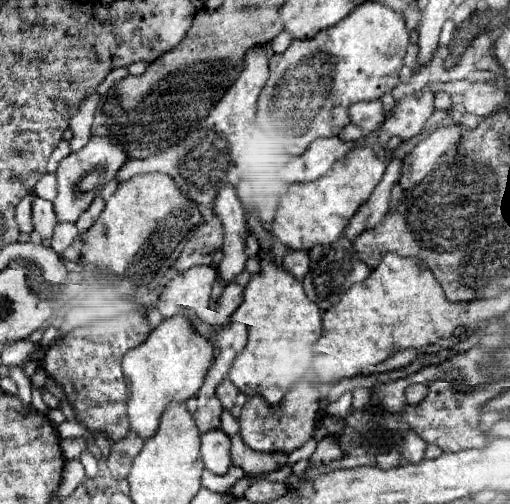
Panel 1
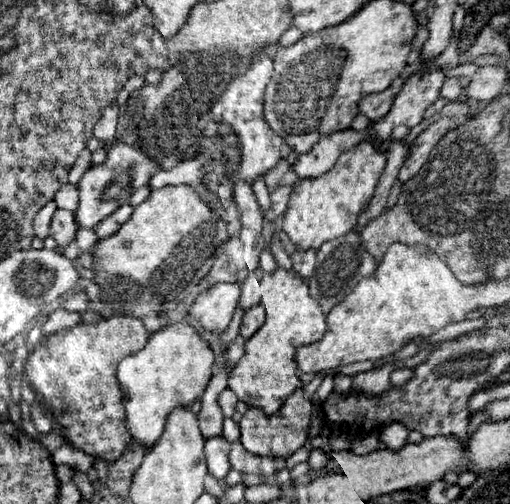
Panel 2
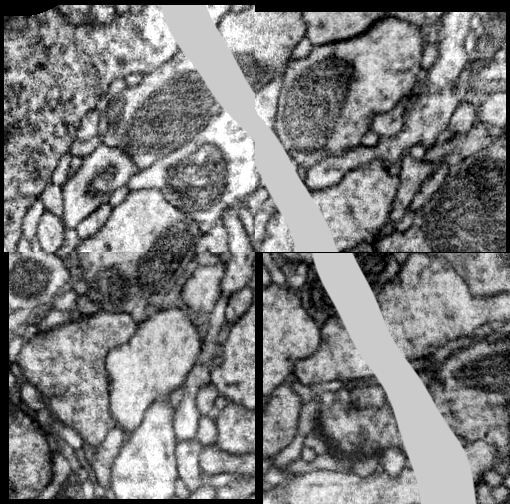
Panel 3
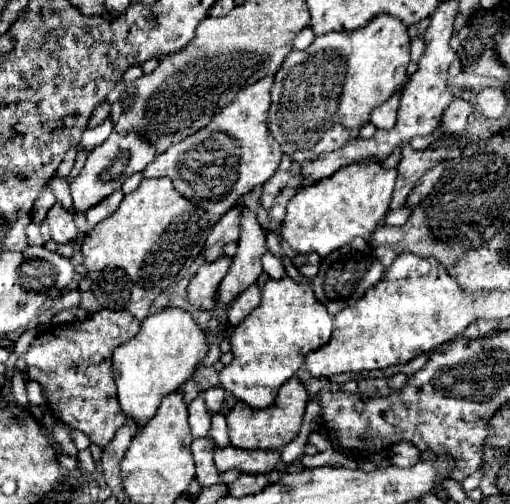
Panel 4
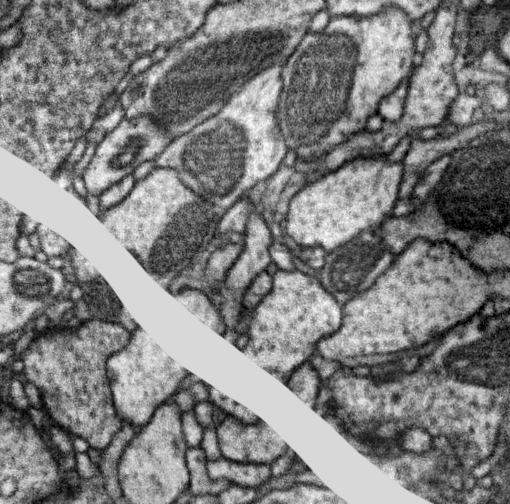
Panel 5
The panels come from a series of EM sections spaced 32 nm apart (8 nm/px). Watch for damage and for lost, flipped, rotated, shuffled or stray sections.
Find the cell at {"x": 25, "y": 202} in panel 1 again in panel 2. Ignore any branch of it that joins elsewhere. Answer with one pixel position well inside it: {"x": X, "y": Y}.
{"x": 41, "y": 221}

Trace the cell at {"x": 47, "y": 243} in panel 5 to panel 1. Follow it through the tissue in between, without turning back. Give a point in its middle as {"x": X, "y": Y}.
{"x": 43, "y": 212}

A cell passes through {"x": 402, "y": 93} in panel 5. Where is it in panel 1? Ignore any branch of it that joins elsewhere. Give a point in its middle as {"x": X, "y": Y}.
{"x": 369, "y": 115}

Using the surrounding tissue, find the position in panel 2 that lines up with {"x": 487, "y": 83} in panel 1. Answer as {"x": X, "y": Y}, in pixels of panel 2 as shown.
{"x": 498, "y": 65}

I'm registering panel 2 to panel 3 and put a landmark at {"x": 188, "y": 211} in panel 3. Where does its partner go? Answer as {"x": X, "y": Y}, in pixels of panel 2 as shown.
{"x": 217, "y": 211}

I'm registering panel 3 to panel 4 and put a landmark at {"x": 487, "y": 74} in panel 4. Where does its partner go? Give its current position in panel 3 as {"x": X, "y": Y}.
{"x": 499, "y": 78}

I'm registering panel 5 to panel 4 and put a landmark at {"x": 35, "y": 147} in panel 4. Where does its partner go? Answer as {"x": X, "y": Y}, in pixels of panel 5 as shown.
{"x": 46, "y": 133}

